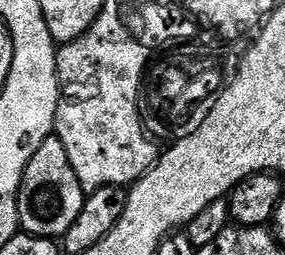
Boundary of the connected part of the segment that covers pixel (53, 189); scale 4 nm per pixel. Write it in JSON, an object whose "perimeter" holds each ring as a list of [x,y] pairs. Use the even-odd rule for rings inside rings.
{"perimeter":[[[50,135],[22,170],[22,181],[18,187],[18,222],[21,231],[27,236],[65,237],[72,222],[76,222],[76,217],[80,215],[86,198],[87,193],[82,191],[80,178],[76,178],[76,170],[72,170],[72,162],[68,162],[64,142],[60,142],[57,135]]]}

